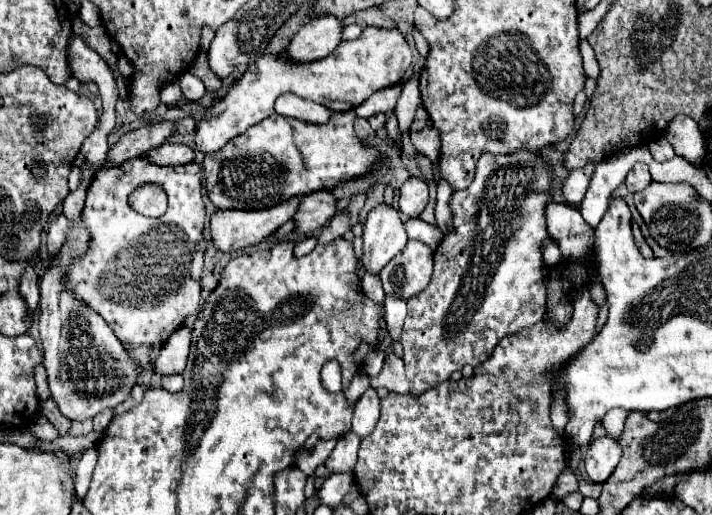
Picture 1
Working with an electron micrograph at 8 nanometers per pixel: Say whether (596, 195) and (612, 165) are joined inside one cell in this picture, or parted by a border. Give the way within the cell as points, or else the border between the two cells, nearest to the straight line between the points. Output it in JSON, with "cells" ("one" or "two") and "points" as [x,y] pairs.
{"cells":"one","points":[[598,177]]}

